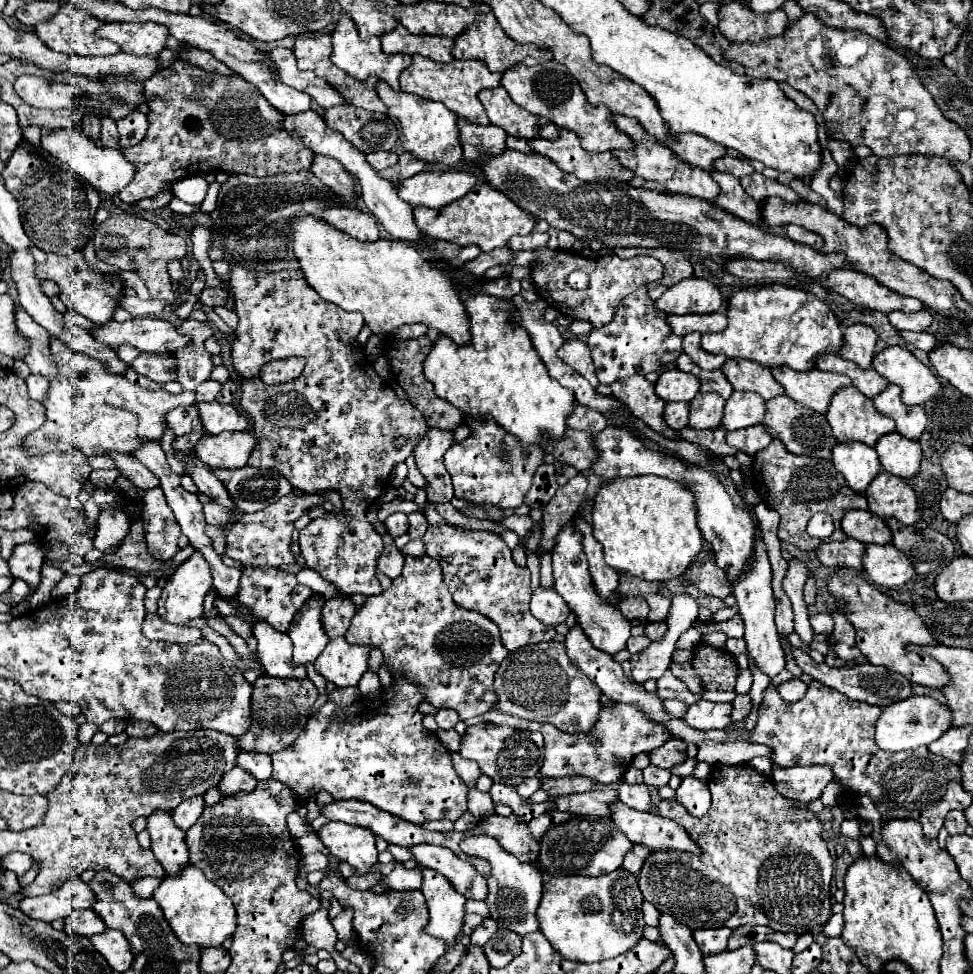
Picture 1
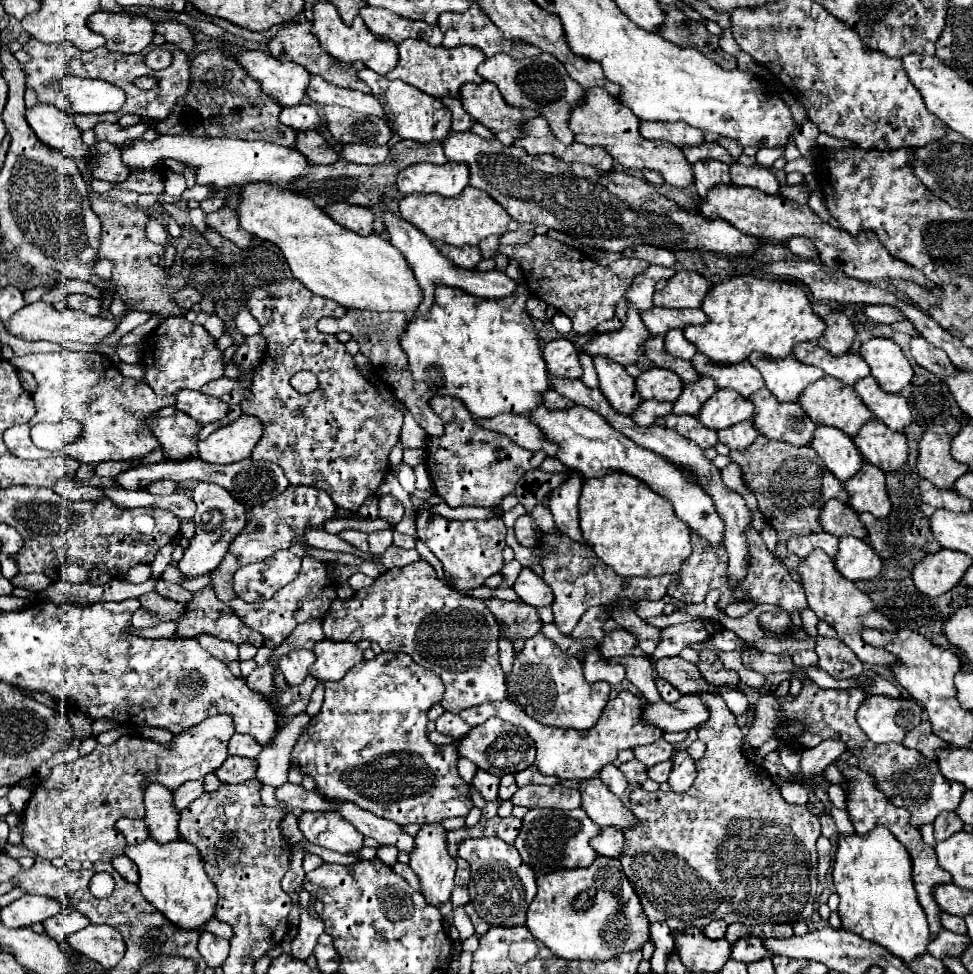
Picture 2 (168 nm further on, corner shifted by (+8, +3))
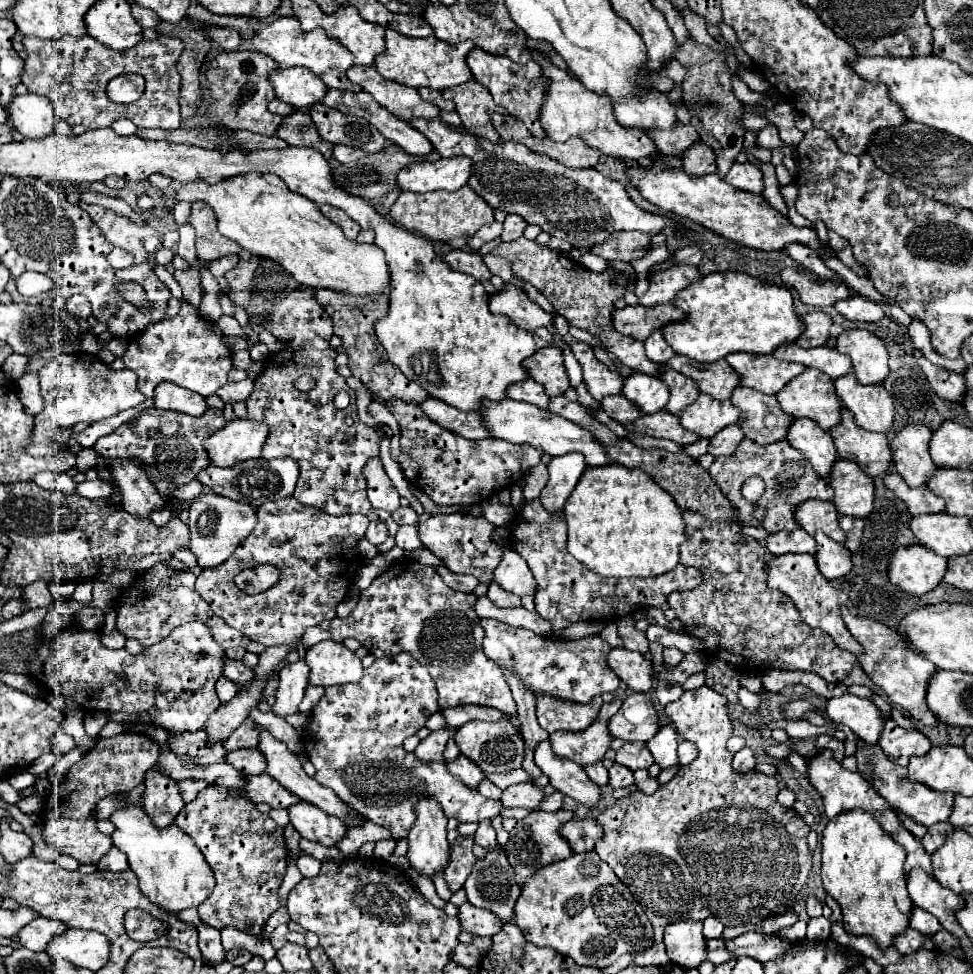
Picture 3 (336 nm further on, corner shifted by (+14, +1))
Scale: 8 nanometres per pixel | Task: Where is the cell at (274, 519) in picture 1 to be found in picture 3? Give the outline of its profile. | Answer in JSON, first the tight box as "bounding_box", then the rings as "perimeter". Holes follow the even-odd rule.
{"bounding_box":[196,498,368,646],"perimeter":[[[282,498],[278,502],[268,502],[256,510],[258,522],[250,532],[250,538],[234,550],[234,554],[214,570],[202,570],[196,580],[198,594],[210,604],[214,614],[218,614],[228,626],[240,630],[250,640],[264,646],[274,644],[294,644],[302,638],[306,628],[316,626],[322,620],[332,620],[336,616],[336,606],[344,600],[346,592],[354,582],[354,570],[362,564],[356,554],[356,542],[364,536],[368,528],[368,518],[362,514],[330,516],[320,508],[294,502],[296,498]],[[288,512],[288,514],[274,514]],[[240,560],[240,568],[238,568]],[[352,560],[352,574],[348,566]],[[270,562],[280,568],[300,568],[302,576],[320,572],[320,592],[300,592],[300,590],[280,590],[280,596],[246,596],[236,590],[234,576],[248,566]]]}

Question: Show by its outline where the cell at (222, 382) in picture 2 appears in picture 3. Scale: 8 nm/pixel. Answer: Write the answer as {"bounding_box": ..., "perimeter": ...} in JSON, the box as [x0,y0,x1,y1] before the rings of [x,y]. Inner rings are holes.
{"bounding_box":[216,378,254,404],"perimeter":[[[250,378],[242,380],[242,382],[226,382],[224,386],[220,386],[216,390],[216,396],[220,396],[226,404],[232,404],[236,400],[246,400],[250,396],[254,382]]]}

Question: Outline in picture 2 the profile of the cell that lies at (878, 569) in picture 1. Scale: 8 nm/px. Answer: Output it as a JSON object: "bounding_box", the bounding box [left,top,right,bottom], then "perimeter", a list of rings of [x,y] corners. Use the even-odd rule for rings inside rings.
{"bounding_box":[832,536,882,580],"perimeter":[[[842,536],[838,544],[838,552],[832,558],[836,570],[848,580],[868,580],[880,574],[882,560],[874,554],[874,550],[864,542],[850,536]]]}

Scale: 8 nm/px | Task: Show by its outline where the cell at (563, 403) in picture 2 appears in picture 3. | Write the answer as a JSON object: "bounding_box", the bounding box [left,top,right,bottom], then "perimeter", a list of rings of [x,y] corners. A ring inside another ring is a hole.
{"bounding_box":[508,378,550,408],"perimeter":[[[528,378],[526,382],[518,382],[518,384],[510,386],[508,398],[520,400],[520,402],[528,402],[528,404],[534,404],[538,408],[548,408],[548,404],[550,404],[550,396],[532,378]]]}

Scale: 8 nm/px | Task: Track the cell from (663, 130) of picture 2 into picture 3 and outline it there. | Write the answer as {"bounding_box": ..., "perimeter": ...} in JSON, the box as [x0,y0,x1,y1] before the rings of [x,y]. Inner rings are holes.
{"bounding_box":[614,92,678,130],"perimeter":[[[652,92],[648,102],[630,102],[630,106],[614,106],[618,122],[626,128],[640,130],[670,130],[678,124],[676,110],[668,96],[662,92]]]}

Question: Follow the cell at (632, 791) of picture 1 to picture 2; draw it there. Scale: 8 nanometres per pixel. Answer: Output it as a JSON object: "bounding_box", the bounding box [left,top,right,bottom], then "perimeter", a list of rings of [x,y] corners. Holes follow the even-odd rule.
{"bounding_box":[600,764,628,796],"perimeter":[[[608,764],[608,766],[604,766],[602,770],[600,770],[600,778],[602,778],[602,782],[616,794],[616,796],[620,796],[624,790],[626,790],[626,786],[628,786],[628,782],[624,780],[624,774],[618,770],[618,766],[614,766],[614,764]]]}

